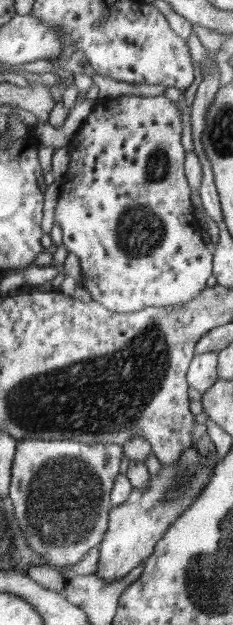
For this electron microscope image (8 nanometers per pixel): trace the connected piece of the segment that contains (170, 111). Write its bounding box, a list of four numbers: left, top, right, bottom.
[54,94,213,313]

